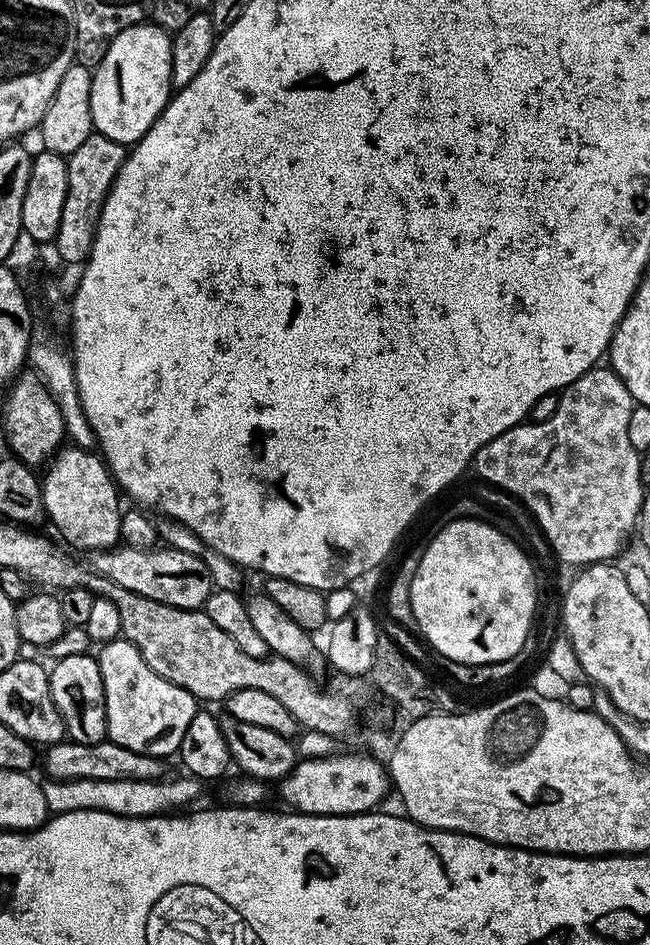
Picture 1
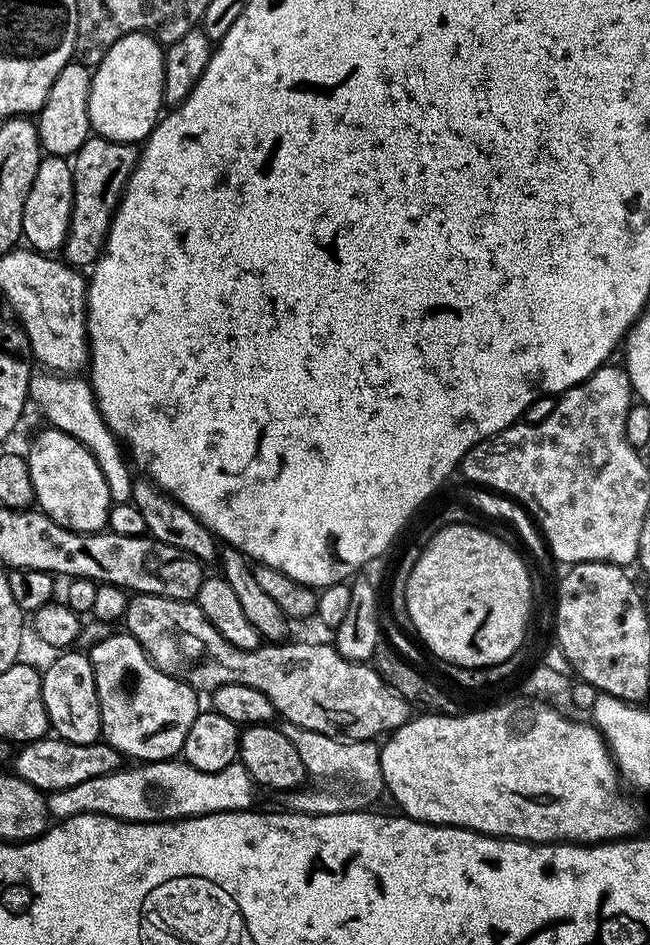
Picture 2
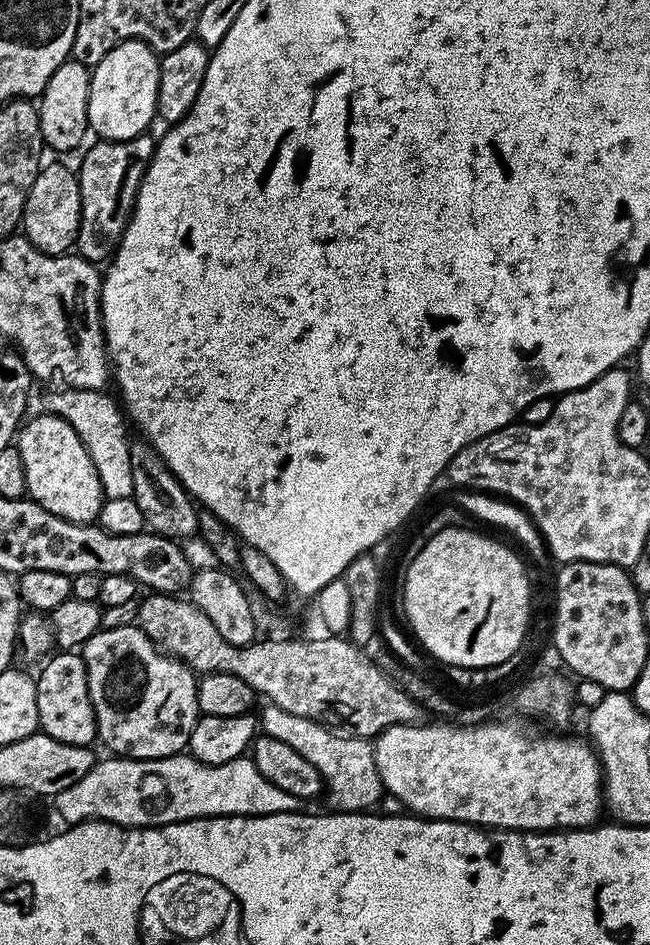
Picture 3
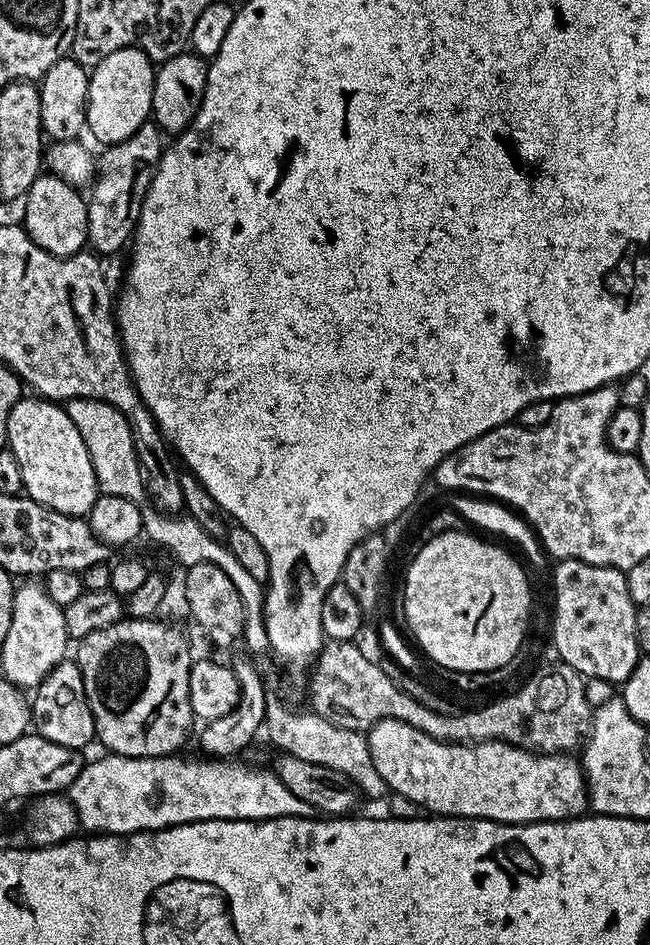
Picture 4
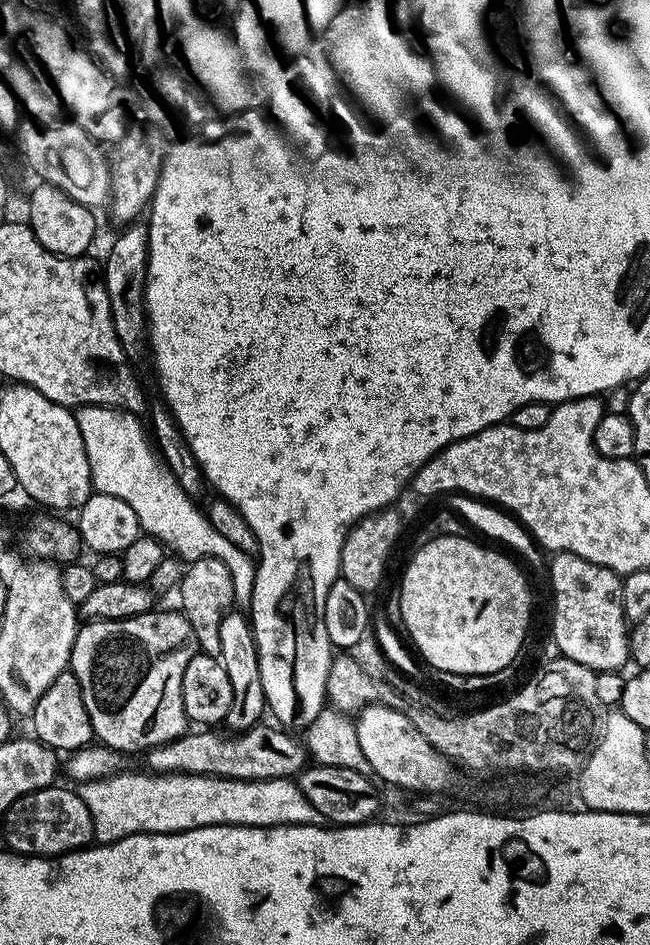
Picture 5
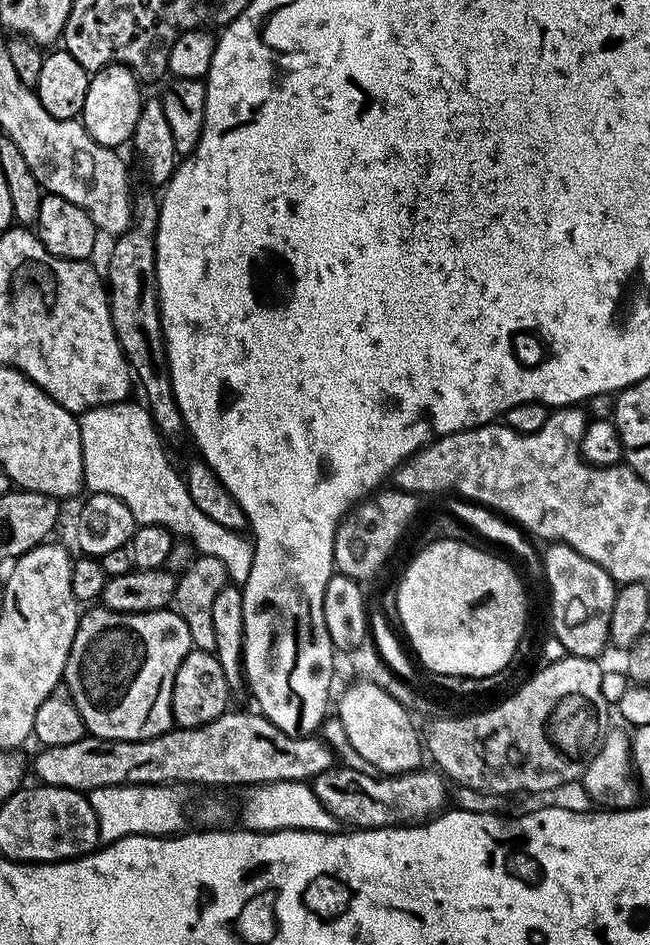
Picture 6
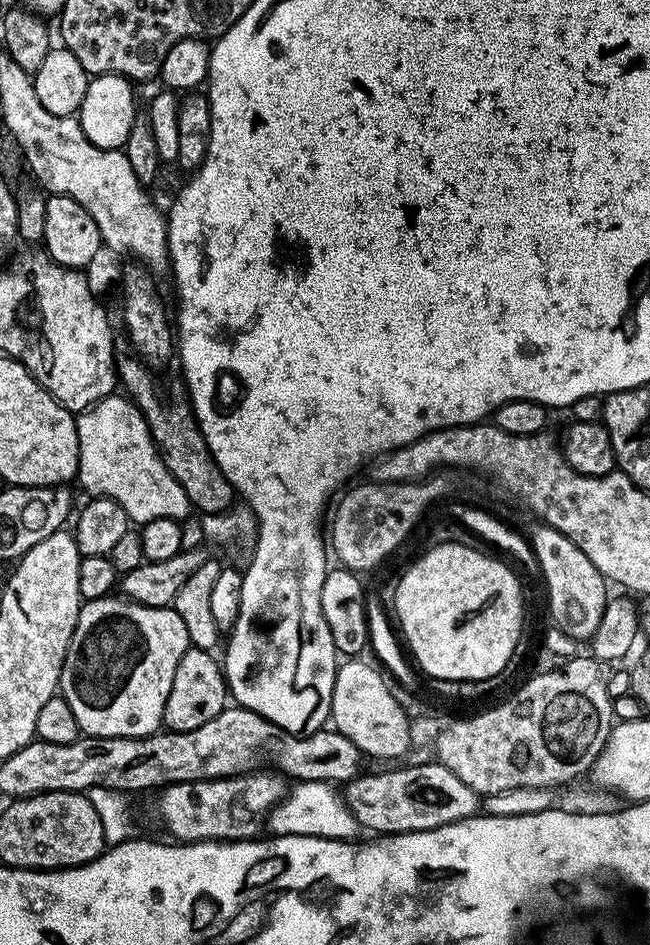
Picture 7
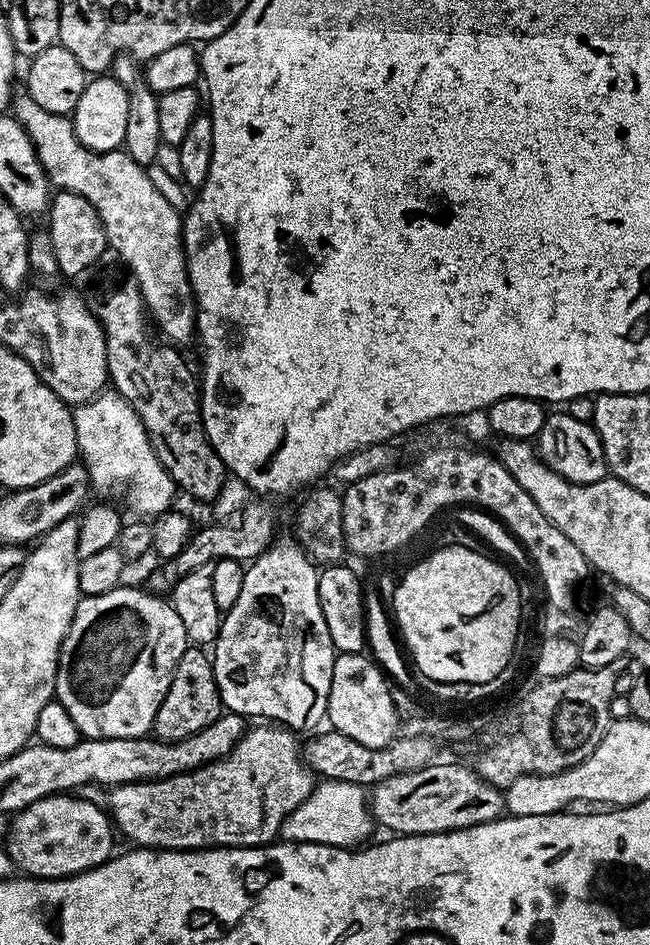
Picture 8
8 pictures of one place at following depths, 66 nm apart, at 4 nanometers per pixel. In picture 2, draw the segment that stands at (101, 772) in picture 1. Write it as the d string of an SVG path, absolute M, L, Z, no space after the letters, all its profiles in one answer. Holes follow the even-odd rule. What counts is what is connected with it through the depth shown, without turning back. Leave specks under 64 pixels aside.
M45 738L25 743L21 748L24 749L16 756L14 772L43 794L78 786L78 782L86 782L86 778L102 778L102 774L117 772L122 766L119 750L107 742L75 744L59 738Z

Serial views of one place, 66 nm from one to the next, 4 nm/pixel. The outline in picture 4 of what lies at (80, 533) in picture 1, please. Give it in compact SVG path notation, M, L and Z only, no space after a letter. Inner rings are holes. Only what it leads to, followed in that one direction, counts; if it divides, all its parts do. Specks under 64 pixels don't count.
M33 396L21 397L7 419L7 447L20 468L28 499L67 516L87 517L98 495L97 475L82 434L70 420L65 407L55 401Z

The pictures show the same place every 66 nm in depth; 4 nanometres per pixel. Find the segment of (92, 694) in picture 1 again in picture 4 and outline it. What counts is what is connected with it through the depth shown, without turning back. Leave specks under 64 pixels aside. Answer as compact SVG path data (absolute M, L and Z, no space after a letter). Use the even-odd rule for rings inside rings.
M66 658L58 662L58 666L54 666L50 674L46 674L46 678L31 693L30 707L30 724L37 736L50 742L58 742L58 746L77 750L84 750L91 740L97 739L94 714L86 698L86 686L82 682L82 670L77 666L75 659Z

